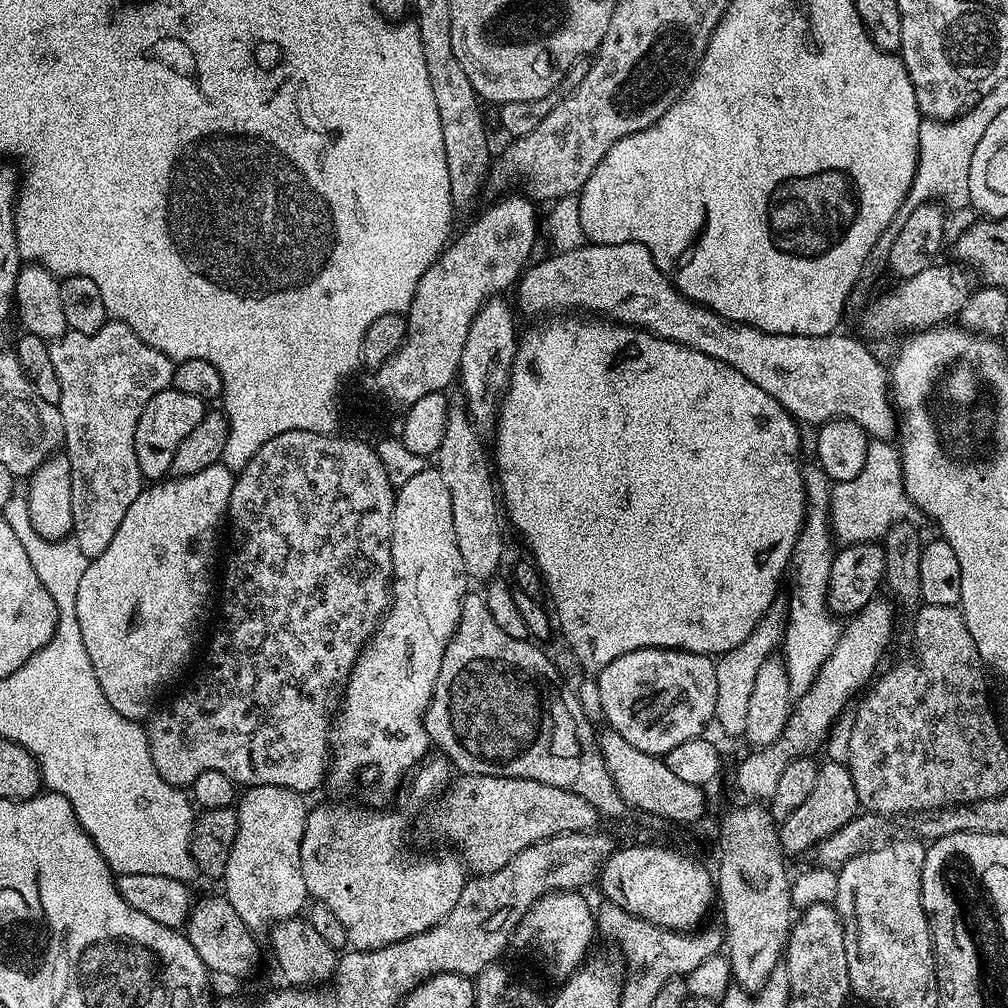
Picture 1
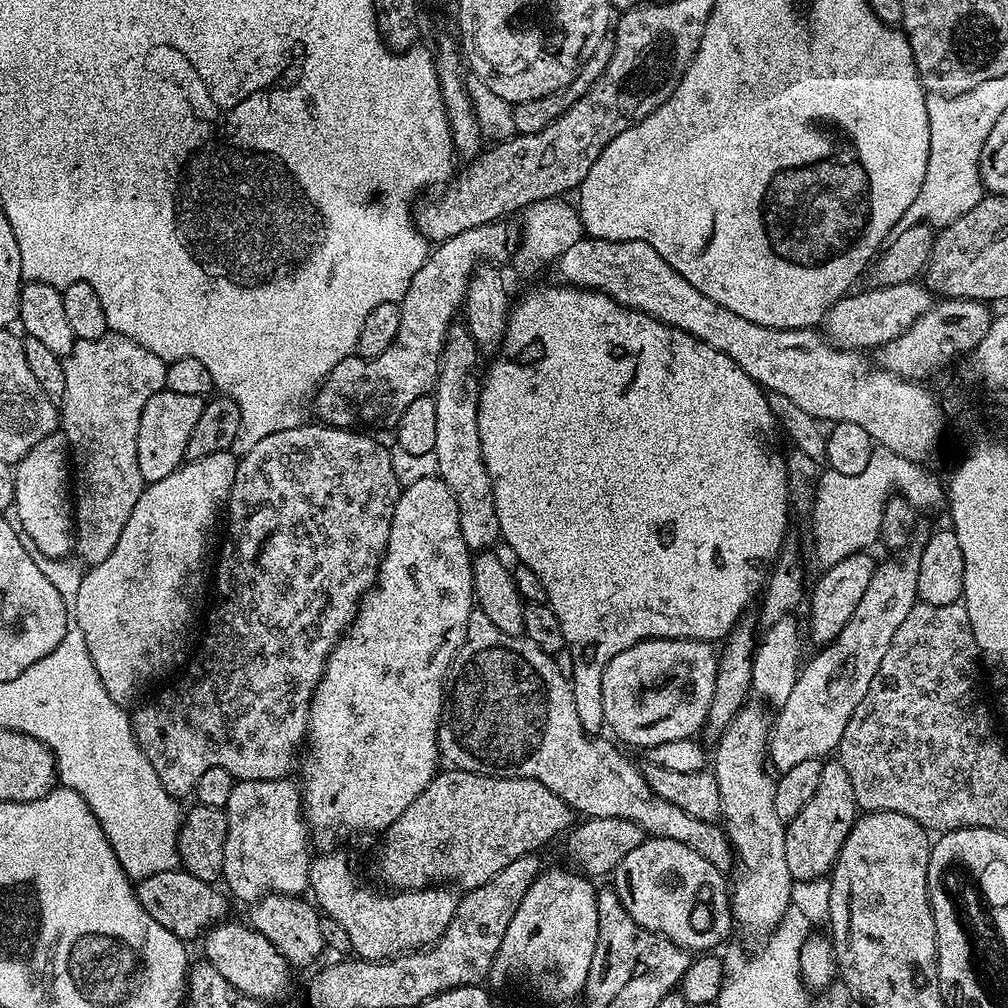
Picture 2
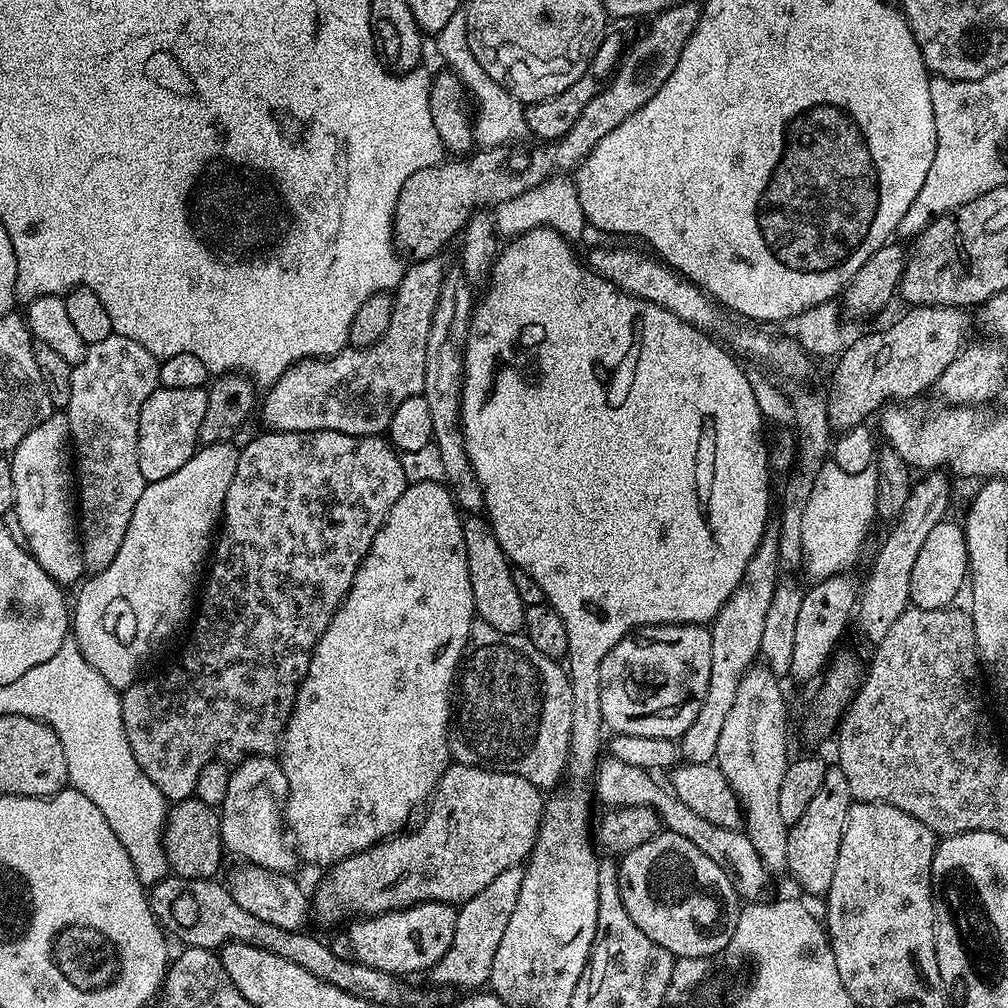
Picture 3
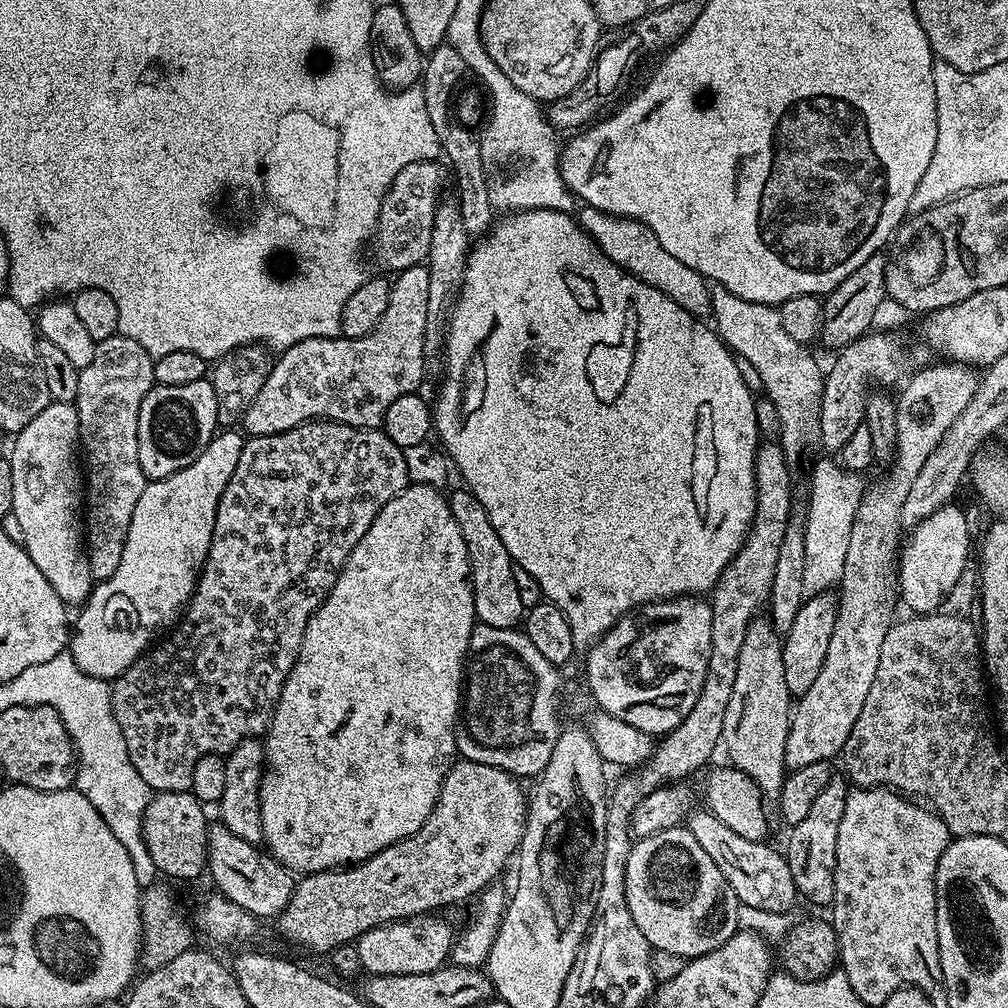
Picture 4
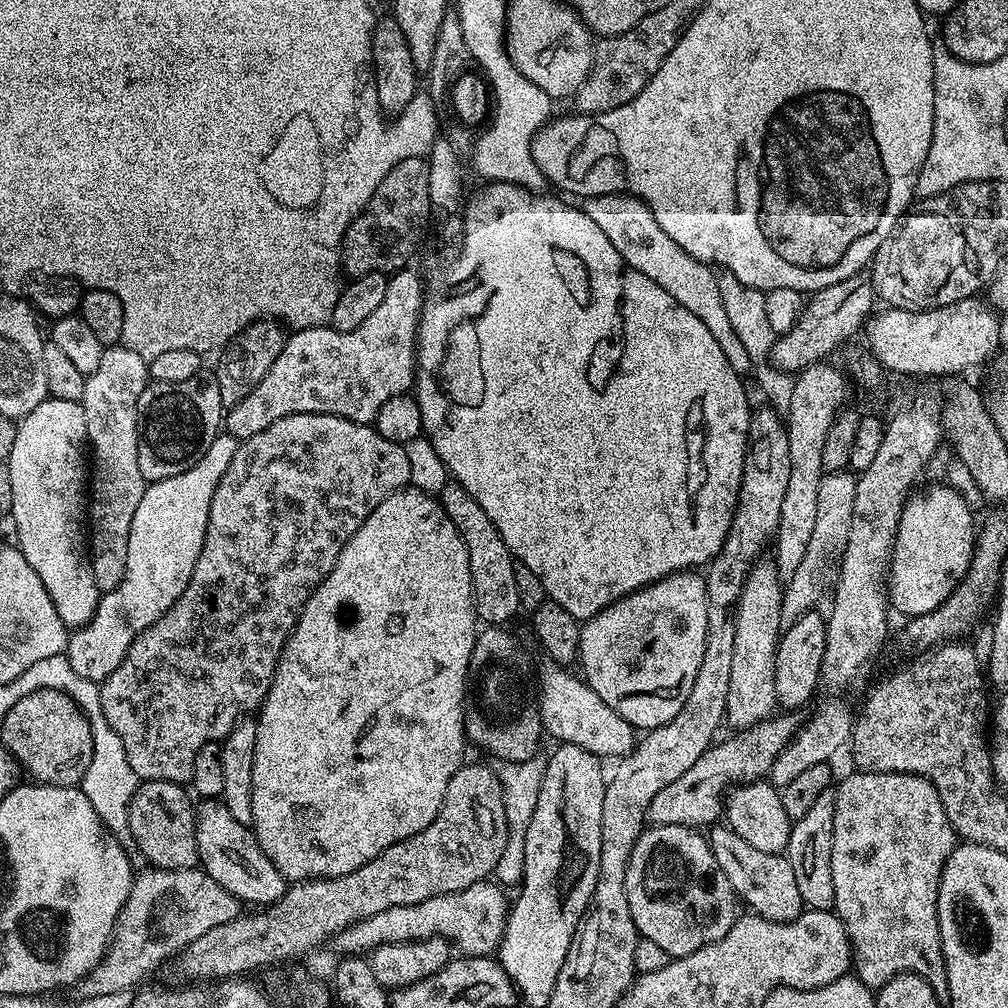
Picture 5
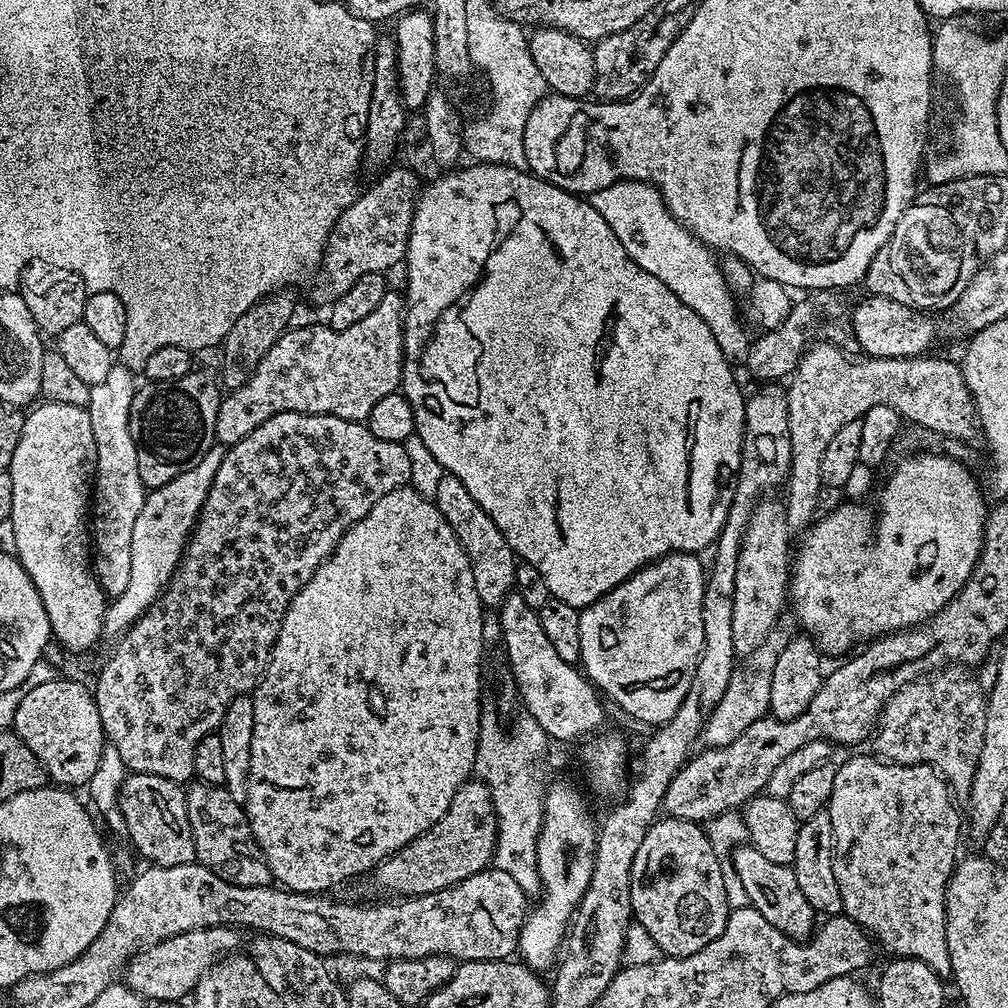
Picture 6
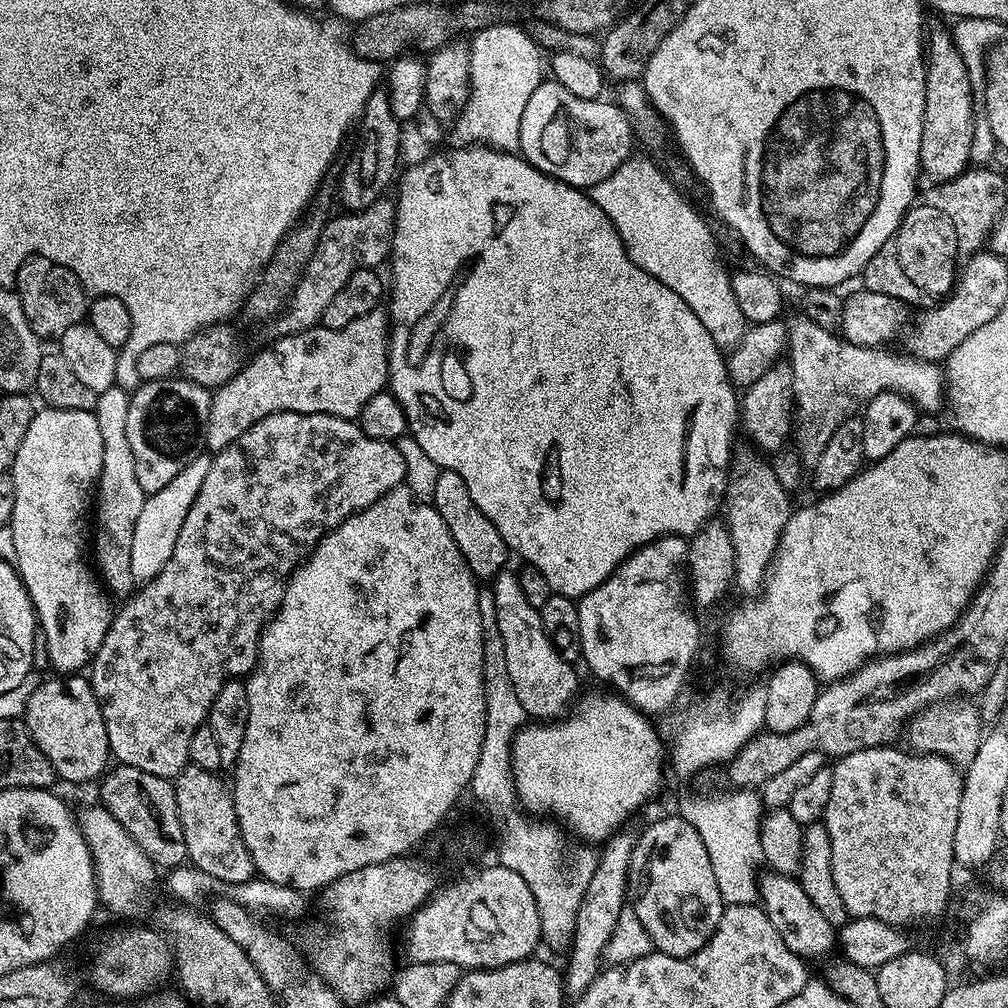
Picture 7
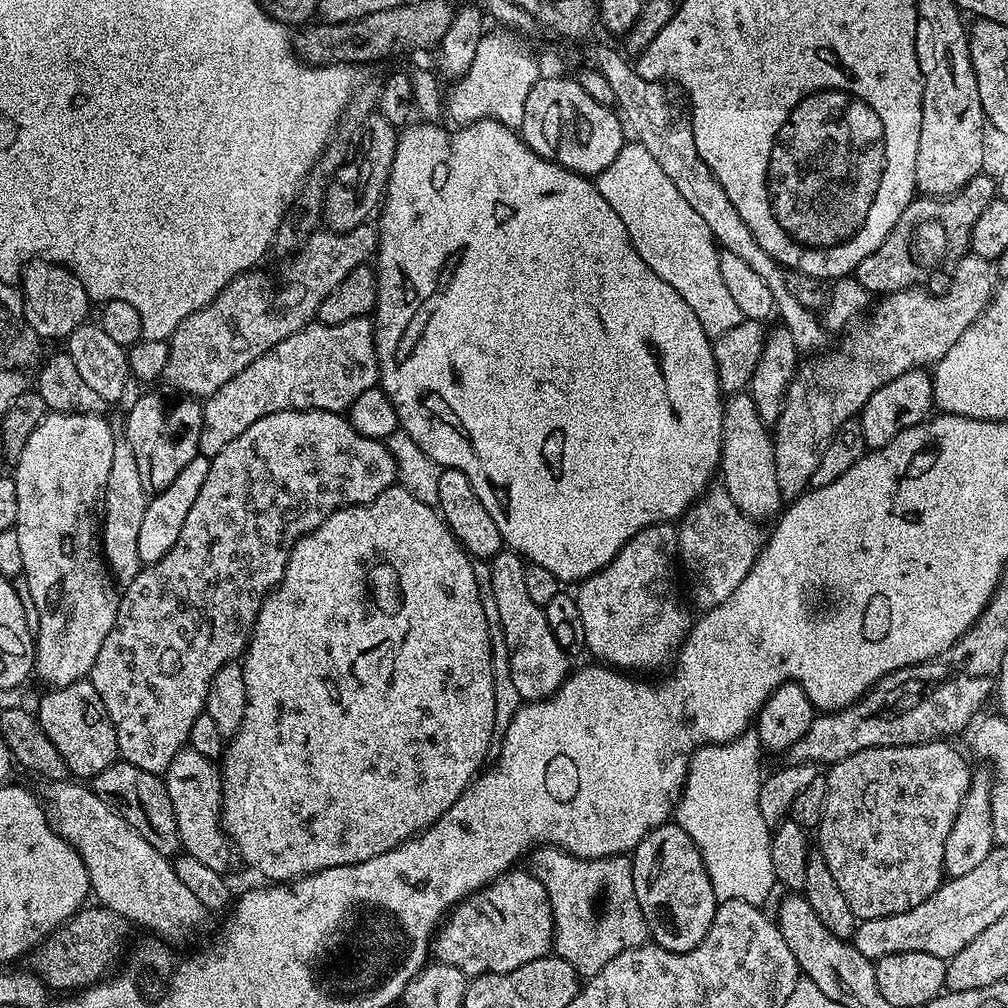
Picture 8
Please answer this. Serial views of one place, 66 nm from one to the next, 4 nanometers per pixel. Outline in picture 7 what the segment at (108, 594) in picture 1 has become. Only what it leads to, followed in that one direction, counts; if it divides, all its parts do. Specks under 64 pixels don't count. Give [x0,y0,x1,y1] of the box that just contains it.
[130,454,212,581]

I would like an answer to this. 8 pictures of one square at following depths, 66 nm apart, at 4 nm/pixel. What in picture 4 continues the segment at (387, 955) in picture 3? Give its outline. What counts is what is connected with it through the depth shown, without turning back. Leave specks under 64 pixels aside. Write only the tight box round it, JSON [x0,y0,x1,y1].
[355,914,454,976]

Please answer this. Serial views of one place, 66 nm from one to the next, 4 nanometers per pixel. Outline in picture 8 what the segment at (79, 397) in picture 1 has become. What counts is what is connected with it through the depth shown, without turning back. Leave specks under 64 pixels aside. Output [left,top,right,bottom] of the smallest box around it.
[100,438,150,585]

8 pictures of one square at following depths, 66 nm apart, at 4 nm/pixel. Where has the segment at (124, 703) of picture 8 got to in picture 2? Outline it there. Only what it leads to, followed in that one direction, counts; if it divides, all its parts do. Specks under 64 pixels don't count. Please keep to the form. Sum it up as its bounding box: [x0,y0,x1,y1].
[130,422,402,797]

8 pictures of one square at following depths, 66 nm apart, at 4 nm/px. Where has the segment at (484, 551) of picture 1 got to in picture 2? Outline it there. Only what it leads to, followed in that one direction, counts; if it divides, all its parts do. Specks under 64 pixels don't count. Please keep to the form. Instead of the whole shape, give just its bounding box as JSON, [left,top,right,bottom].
[433,322,500,550]

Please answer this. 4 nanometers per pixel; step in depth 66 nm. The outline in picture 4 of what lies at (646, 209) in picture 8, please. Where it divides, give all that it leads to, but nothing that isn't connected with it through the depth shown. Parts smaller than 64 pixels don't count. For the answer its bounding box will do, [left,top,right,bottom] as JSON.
[578,206,712,318]

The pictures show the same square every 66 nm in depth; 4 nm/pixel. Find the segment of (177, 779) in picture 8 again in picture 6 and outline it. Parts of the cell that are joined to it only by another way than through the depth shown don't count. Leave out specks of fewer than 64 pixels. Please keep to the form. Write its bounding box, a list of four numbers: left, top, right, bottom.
[184,782,273,888]

